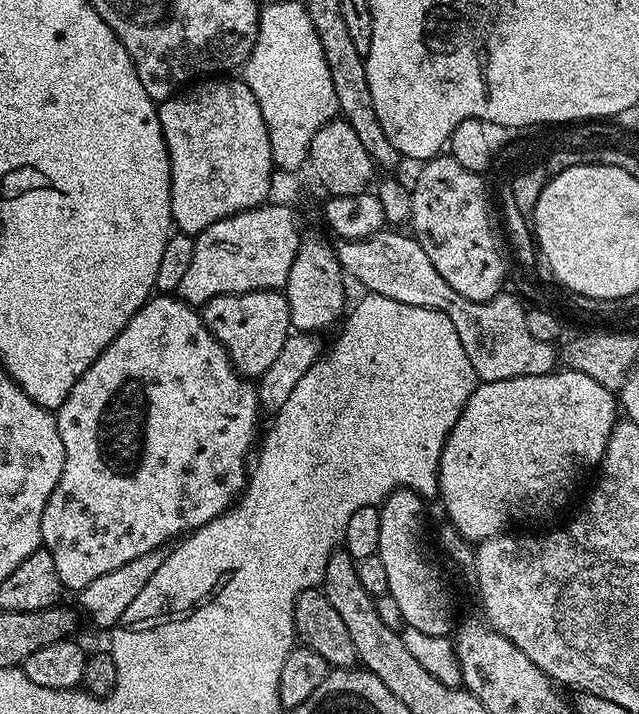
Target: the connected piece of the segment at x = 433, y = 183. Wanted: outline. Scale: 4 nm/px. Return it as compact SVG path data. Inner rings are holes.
M441 154L432 157L423 165L416 176L416 185L411 185L412 218L411 235L426 250L434 270L462 294L462 298L471 300L489 300L501 295L504 284L504 260L500 257L500 248L496 245L496 236L492 233L492 216L488 213L488 192L484 189L485 177L478 172L466 170L452 155Z

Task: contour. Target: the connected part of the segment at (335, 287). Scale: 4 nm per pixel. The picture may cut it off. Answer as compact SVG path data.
M301 239L294 266L290 266L290 274L282 289L290 306L292 328L296 332L320 334L323 328L330 327L336 319L339 321L346 312L344 280L346 281L346 273L340 267L340 259L336 257L333 245L328 245L324 240Z

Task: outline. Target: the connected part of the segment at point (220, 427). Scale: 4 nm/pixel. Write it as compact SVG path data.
M156 294L149 298L133 314L118 338L114 338L114 342L110 342L104 353L88 367L86 374L82 374L82 378L74 382L74 390L70 390L70 394L55 413L58 434L62 434L66 462L62 466L62 478L58 478L58 486L54 486L54 494L50 494L46 510L42 510L40 543L43 551L54 558L61 585L65 589L73 590L90 586L94 578L102 578L102 574L110 574L110 570L118 570L118 566L126 566L126 562L134 562L134 558L142 558L142 554L164 548L167 540L175 541L227 512L240 499L240 493L244 490L246 465L249 463L248 451L251 450L252 443L253 448L257 443L256 427L260 424L260 416L262 417L262 409L260 399L256 396L256 384L236 371L226 350L204 325L199 311L172 294Z

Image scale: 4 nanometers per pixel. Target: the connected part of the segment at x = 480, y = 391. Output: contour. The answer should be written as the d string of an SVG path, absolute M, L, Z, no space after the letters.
M553 370L546 374L537 376L523 376L522 378L506 378L505 380L485 380L477 383L476 389L470 394L458 422L450 430L446 442L442 446L440 455L440 465L438 466L438 500L444 503L444 512L448 515L447 523L456 529L461 538L469 542L479 542L488 540L491 536L499 536L505 531L504 528L511 522L512 516L516 520L536 520L539 516L544 516L547 512L556 512L568 500L568 495L572 492L572 487L576 484L576 479L583 474L587 468L595 469L604 456L604 451L608 445L608 439L612 437L612 430L616 426L618 419L618 400L613 389L602 386L594 382L581 372L571 370Z

